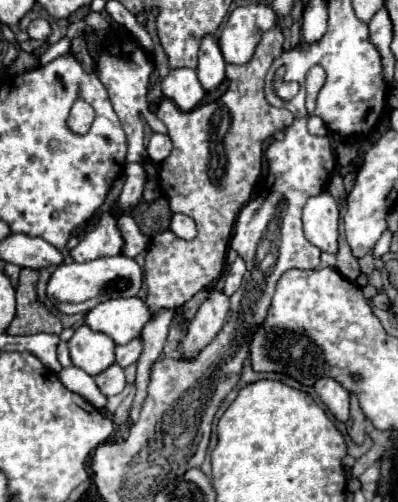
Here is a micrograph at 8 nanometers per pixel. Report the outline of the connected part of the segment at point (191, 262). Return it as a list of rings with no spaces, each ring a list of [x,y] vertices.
[[[278,26],[264,32],[264,36],[262,36],[262,40],[260,40],[260,44],[258,44],[258,48],[256,48],[256,52],[254,52],[254,56],[248,64],[242,64],[242,66],[228,64],[226,66],[226,76],[232,84],[226,90],[226,94],[212,104],[196,106],[192,112],[180,112],[180,108],[176,108],[176,104],[172,104],[172,100],[168,100],[168,98],[164,98],[158,104],[156,116],[168,128],[168,134],[170,134],[172,144],[174,144],[170,156],[162,162],[162,166],[158,166],[158,188],[166,196],[172,212],[180,210],[182,214],[190,216],[196,222],[198,236],[194,240],[186,242],[186,240],[180,240],[178,236],[174,236],[172,232],[164,232],[164,234],[158,234],[150,240],[150,246],[146,250],[146,276],[144,276],[144,280],[146,280],[146,286],[148,286],[146,304],[148,304],[152,314],[158,312],[160,308],[178,310],[196,292],[208,288],[222,274],[234,220],[236,220],[240,208],[244,208],[244,204],[250,200],[250,194],[253,193],[261,174],[264,142],[268,138],[272,138],[272,134],[276,130],[288,128],[288,124],[292,124],[292,120],[294,120],[294,114],[290,110],[270,106],[264,98],[264,88],[262,88],[264,76],[266,76],[266,72],[268,72],[268,68],[274,60],[274,50],[282,50],[282,44],[284,44],[284,36],[282,36],[282,30]]]

